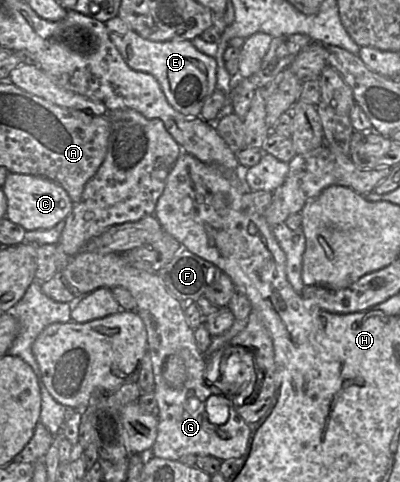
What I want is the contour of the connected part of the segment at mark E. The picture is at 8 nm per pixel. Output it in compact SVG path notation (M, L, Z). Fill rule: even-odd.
M118 16L105 22L109 38L127 65L151 74L160 84L169 104L186 117L199 117L205 100L216 90L217 60L199 51L190 40L152 41L140 36Z

